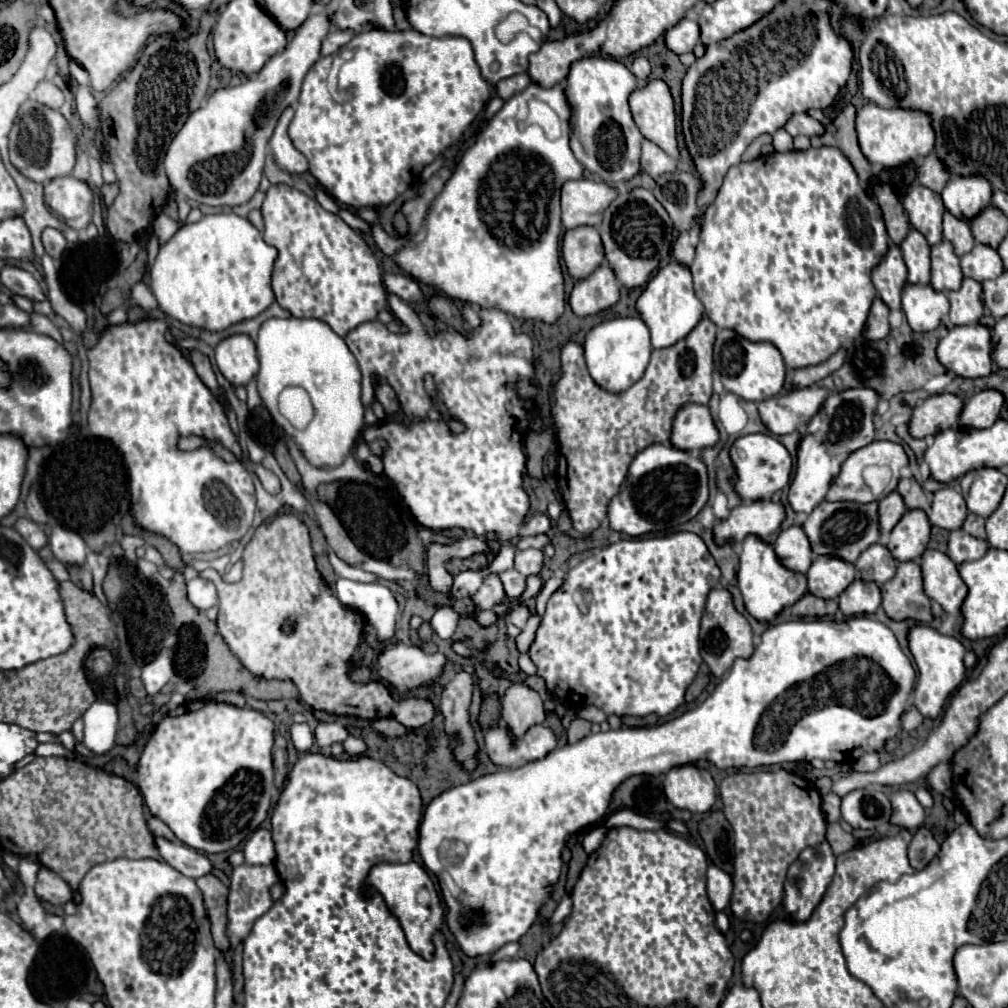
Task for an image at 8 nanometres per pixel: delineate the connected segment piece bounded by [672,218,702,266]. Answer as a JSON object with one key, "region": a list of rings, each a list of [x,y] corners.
{"region":[[[696,218],[696,224],[682,232],[674,244],[674,258],[680,262],[680,264],[692,264],[694,260],[694,250],[696,250],[696,244],[698,244],[698,236],[700,236],[700,230],[702,230],[702,220]]]}

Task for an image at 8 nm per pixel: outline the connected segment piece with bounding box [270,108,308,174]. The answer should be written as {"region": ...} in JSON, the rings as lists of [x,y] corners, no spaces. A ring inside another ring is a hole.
{"region":[[[286,108],[278,120],[278,126],[274,130],[274,136],[270,140],[270,150],[272,150],[272,156],[274,156],[274,162],[284,168],[286,172],[290,174],[304,174],[308,170],[308,160],[304,158],[302,152],[298,152],[290,138],[288,138],[288,126],[290,126],[290,120],[294,116],[294,110],[292,108]]]}

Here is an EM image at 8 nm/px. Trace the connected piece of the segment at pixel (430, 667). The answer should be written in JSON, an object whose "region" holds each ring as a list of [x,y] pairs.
{"region":[[[396,644],[384,648],[376,662],[376,674],[390,682],[396,690],[412,690],[440,676],[444,654],[424,654],[418,646]]]}

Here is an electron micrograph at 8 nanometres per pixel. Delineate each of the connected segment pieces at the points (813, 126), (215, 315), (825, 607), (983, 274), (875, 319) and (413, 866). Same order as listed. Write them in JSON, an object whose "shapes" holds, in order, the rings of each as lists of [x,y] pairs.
{"shapes":[[[[798,114],[798,116],[792,116],[788,120],[788,124],[784,126],[784,130],[790,134],[790,136],[822,136],[826,132],[826,126],[822,122],[818,122],[816,118],[808,116],[808,114]]],[[[208,214],[194,224],[184,224],[178,232],[160,246],[154,266],[150,268],[150,288],[158,306],[172,318],[188,326],[200,326],[212,332],[224,330],[246,318],[262,314],[274,300],[272,272],[278,250],[266,244],[262,232],[244,216],[238,214]]],[[[806,594],[802,596],[802,600],[798,600],[794,606],[792,606],[792,614],[794,616],[828,616],[828,614],[834,614],[838,610],[838,604],[834,600],[822,600],[818,596],[812,596],[812,594]]],[[[976,244],[968,254],[964,254],[960,266],[966,278],[974,278],[980,282],[988,278],[998,278],[1004,272],[1000,254],[996,252],[996,248],[986,244]]],[[[876,298],[874,304],[872,304],[872,310],[870,310],[870,316],[868,316],[868,324],[866,324],[864,336],[868,340],[880,340],[880,338],[886,338],[888,332],[890,332],[888,306],[880,298]]],[[[408,862],[408,864],[378,864],[378,866],[374,866],[370,870],[368,884],[384,896],[386,906],[400,920],[400,924],[402,924],[402,928],[406,932],[406,940],[408,940],[410,948],[414,948],[414,952],[418,952],[420,956],[430,958],[434,954],[432,934],[436,930],[440,930],[444,912],[442,912],[442,904],[438,900],[438,892],[434,888],[434,882],[426,874],[426,870],[416,862]]]]}

